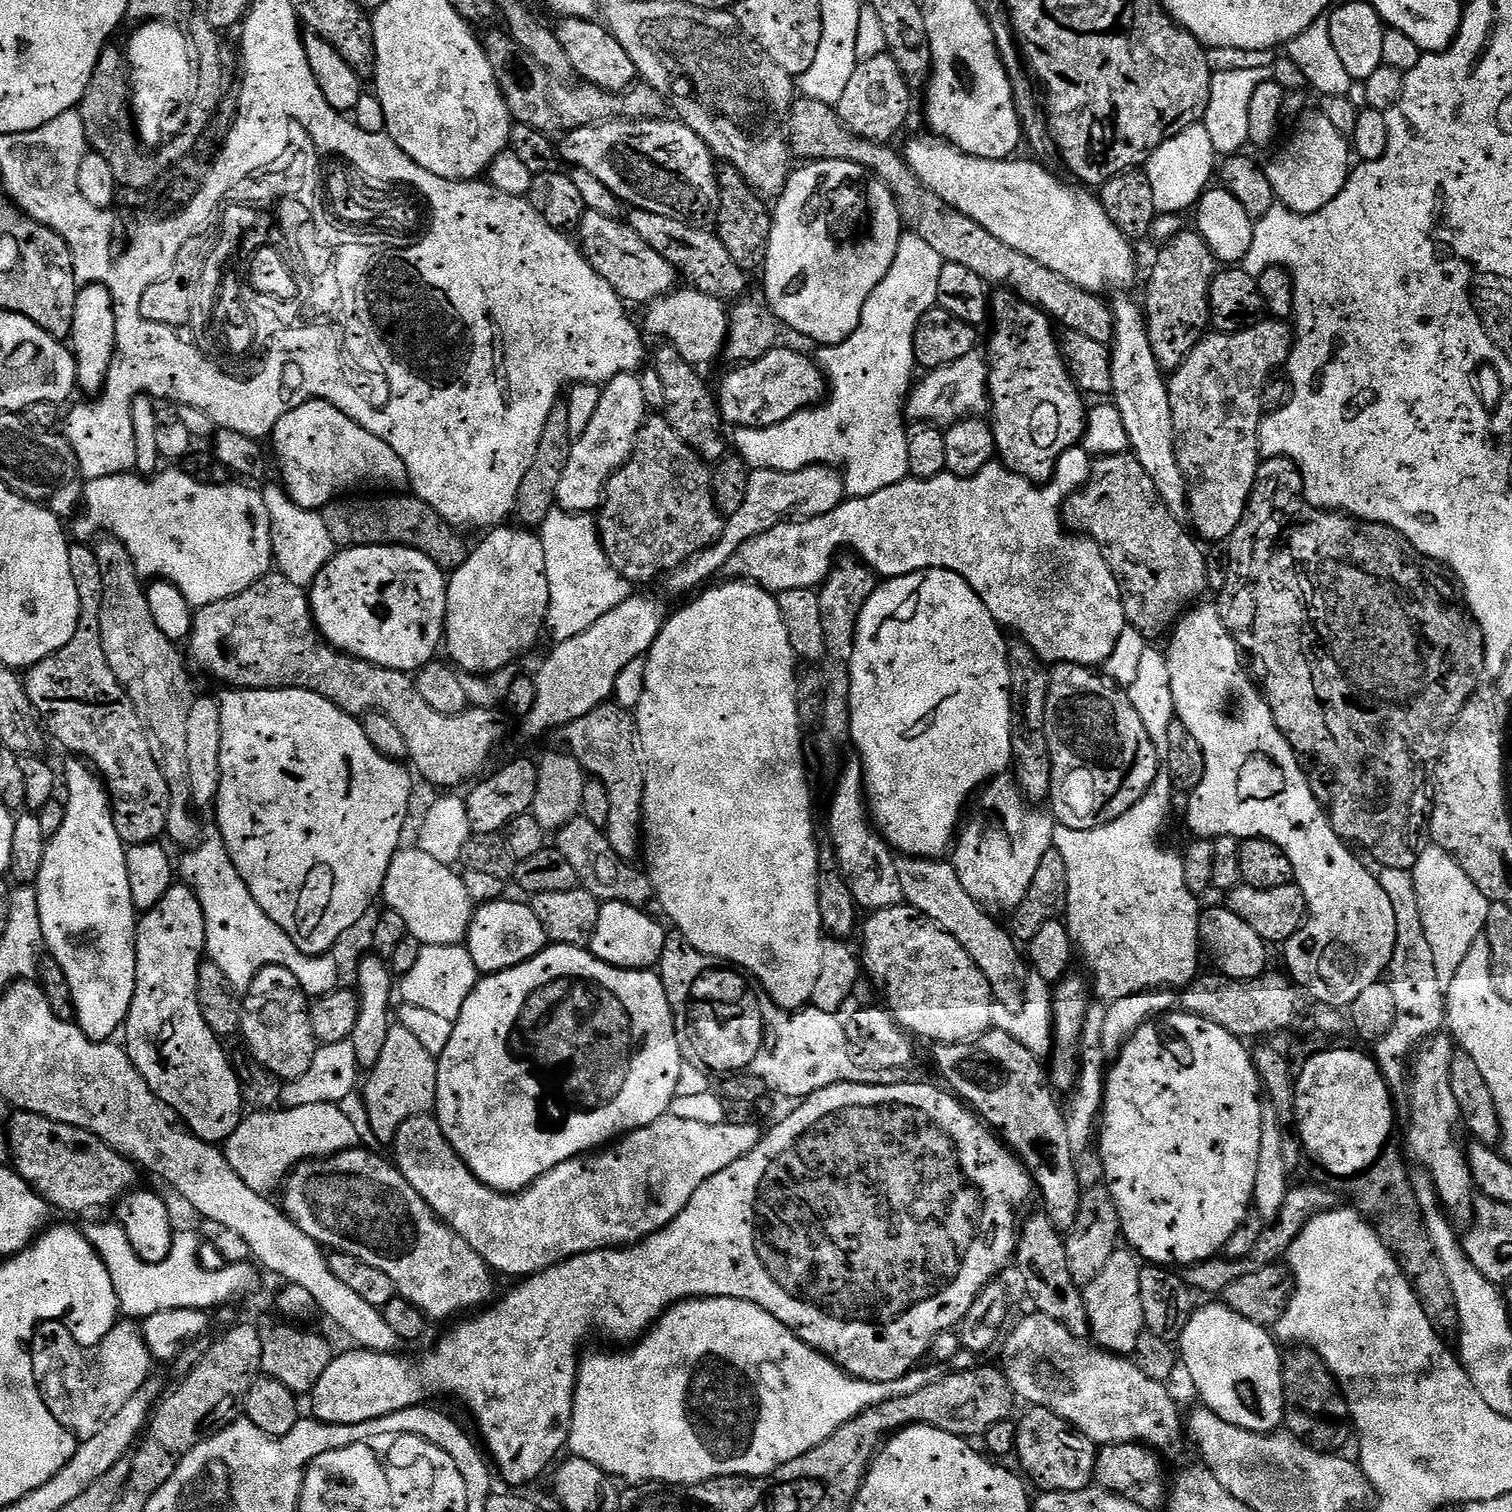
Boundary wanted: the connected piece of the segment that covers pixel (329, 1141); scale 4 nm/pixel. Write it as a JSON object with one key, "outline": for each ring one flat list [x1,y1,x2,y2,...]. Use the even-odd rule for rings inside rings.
{"outline":[[315,1104,281,1107,271,1112,253,1111,252,1116,245,1115,234,1134,223,1141,224,1157,239,1176,256,1176,255,1183,261,1189,272,1188,276,1183,277,1187,301,1160,331,1156,333,1152,361,1143,355,1122,342,1109,340,1104]]}

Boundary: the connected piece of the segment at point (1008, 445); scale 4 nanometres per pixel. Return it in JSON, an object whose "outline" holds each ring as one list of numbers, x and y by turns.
{"outline":[[1000,290,991,297,990,316,996,319,992,341,986,347,988,357,988,395,990,397,990,423,999,463,1014,474,1040,486,1052,479,1056,461,1066,450,1077,447,1084,439,1086,425,1085,397,1072,379,1064,362,1064,353,1058,336,1052,333,1053,321,1040,308,1021,302,1011,291]]}

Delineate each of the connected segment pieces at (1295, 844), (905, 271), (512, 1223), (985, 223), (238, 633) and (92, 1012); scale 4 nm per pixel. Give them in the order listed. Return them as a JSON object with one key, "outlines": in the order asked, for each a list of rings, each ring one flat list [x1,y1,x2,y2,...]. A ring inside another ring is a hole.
{"outlines":[[[1200,608,1197,612,1193,610,1185,611,1184,615,1176,621,1171,633,1168,648,1166,647,1166,655,1168,658,1168,670,1170,672,1170,690,1174,694,1174,706,1176,707,1176,715,1179,723,1186,726,1186,730,1190,730,1190,734,1194,734,1194,738,1198,738,1198,746,1202,746,1204,751,1204,777,1197,788,1192,789,1188,800,1188,828,1196,838,1215,838,1218,836,1234,836,1241,841,1259,838,1261,840,1269,840,1279,846,1286,854,1286,858,1290,858,1290,866,1292,867,1292,879,1295,884,1302,890,1302,894,1308,903,1308,914,1304,924,1296,931,1293,936,1283,945,1284,960,1288,963,1286,972,1289,977,1305,993,1309,992,1311,998,1317,1004,1329,1004,1335,1008,1344,1010,1354,1002,1354,998,1358,998,1358,994,1362,994,1362,990,1366,990,1366,986,1374,986,1383,976,1380,976,1389,971,1392,955,1394,954,1394,946,1396,945,1396,935,1398,934,1398,926,1394,922,1394,906,1390,903,1390,897,1386,894,1386,890,1382,890,1379,879,1375,875,1368,873,1368,868,1355,856,1357,853,1345,841,1340,839,1338,834,1334,834,1334,830,1328,821,1328,814,1324,811,1323,804,1316,799,1316,795,1312,792,1312,782,1309,773,1304,773,1305,765,1302,763,1301,757,1296,755,1295,750,1290,746,1290,742,1278,730,1278,726,1272,717,1272,711,1268,705,1268,701,1264,699,1259,687,1255,683,1248,681,1248,676,1244,673,1244,668,1240,665,1240,656,1242,657,1241,649,1238,647,1235,640,1232,639,1229,630,1220,620,1219,611,1208,608]],[[905,231,896,241,892,265,870,294,866,306,860,312,860,325,840,344,819,349,820,371,826,377,830,391,823,406,813,406,791,416,786,422,769,428,742,428,733,431,731,443,736,443,735,455,745,461,749,469,765,468,775,472,797,472,813,464,839,466,842,469,844,486,849,497,869,496,886,486,894,486,909,475,908,437,905,408,908,393,914,384,912,368,917,367,914,354,914,330,922,318,937,307,938,274,946,261,918,234]],[[425,1114,406,1118,397,1129,394,1163,402,1178,422,1194,436,1217,453,1228,486,1261,493,1273,527,1278,561,1264,571,1256,596,1252,600,1248,627,1246,665,1228,686,1207,702,1182,741,1160,760,1141,761,1135,761,1129,756,1129,752,1122,707,1124,669,1114,650,1126,635,1128,611,1146,554,1166,554,1170,542,1174,524,1191,513,1194,496,1192,481,1182,452,1149,435,1115]],[[931,135,920,136,917,140,912,140,908,144,908,149,903,149,902,155,907,160,908,165,912,168,912,173,923,182,934,194,938,194,938,198,942,198,951,208,956,208,962,214,966,214,974,222,981,224,987,232,994,234,994,238,998,238,1006,246,1010,246,1014,250,1018,250,1022,254,1026,254,1030,258,1034,258,1034,262,1038,262,1042,266,1046,266,1050,270,1054,270,1054,274,1062,274,1062,278,1066,278,1074,286,1078,286,1082,290,1090,293,1105,294,1104,292,1112,292,1116,288,1116,280,1112,277,1112,272,1108,269,1108,264,1104,260,1096,260,1096,256,1112,256,1116,252,1116,240,1122,239,1120,248,1124,251,1124,260,1128,264,1132,264,1136,260,1136,252,1132,249,1133,241,1125,238,1125,232,1115,224,1115,222,1108,217,1104,205,1100,203,1095,195,1092,196,1091,191,1081,190,1079,187,1071,188,1068,184,1063,184,1056,176,1051,176,1046,169,1035,159,1020,160,1021,158,1009,158,1006,160,983,160,977,156,971,156,965,152,960,152,958,149,953,148,947,141,933,138]],[[269,574,263,576,258,582,254,582,244,592,240,592,237,596,231,596,225,600,219,600,213,604,205,604,193,615,192,618,192,635,190,637,192,643,192,660,204,672,209,672,216,680,228,684,233,689,241,688,301,688,302,690,310,690,322,694,322,698,326,698,330,702,334,702,334,706,338,706,346,714,357,718,363,718,370,712,381,712,386,714,386,718,390,718,390,722,394,722,394,726,398,726,398,730,402,730,402,738,406,738,406,746,411,763,416,763,415,771,425,776,432,784,444,788,440,790,452,790,455,784,460,784,463,780,468,780,471,776,479,777,485,771,484,763,492,756,492,751,503,742,508,736,508,724,495,712,492,708,475,708,469,707,466,711,457,716,447,716,446,714,438,714,438,710,432,709,429,704,422,698,422,694,416,689,416,681,407,672,399,672,393,668,383,668,377,664,367,664,365,660,358,660,348,655,347,652,339,652,336,648,329,645,328,641,320,635,320,629,316,626,316,619,312,616,312,606,310,596,305,589,294,586,294,582,290,582,290,578,279,574]],[[83,763,80,764,72,764,68,768,68,788,72,793,69,794,68,800,66,799,64,821,58,830,58,834,54,834,47,841,41,870,37,874,34,887,38,894,38,914,40,915,42,934,44,935,43,947,46,949,47,955,51,959,56,960,58,966,62,966,62,971,66,973,66,982,70,982,75,1023,79,1024,81,1030,86,1034,86,1038,108,1042,115,1037,112,1036,115,1032,117,1035,123,1029,126,1021,129,1019,128,1011,134,1008,136,999,136,925,138,923,138,910,130,898,130,878,126,870,128,854,126,845,121,840,118,830,112,821,114,809,110,803,110,793,102,783,101,777,91,767,85,766]]]}

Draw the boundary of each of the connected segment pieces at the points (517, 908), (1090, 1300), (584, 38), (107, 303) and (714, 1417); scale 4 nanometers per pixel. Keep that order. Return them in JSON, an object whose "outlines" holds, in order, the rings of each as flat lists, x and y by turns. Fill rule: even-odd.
{"outlines":[[[508,899,491,900,489,904,481,904,473,911,466,947,470,958,474,958,477,973,491,974,516,968,528,960,535,960,536,955,543,952,549,943,544,927,540,925,532,907,527,903,515,904]],[[1124,1246,1117,1247,1116,1252,1110,1254,1110,1262,1106,1262,1094,1282,1082,1288,1091,1339,1105,1352,1112,1352,1115,1356,1131,1357,1138,1346,1138,1338,1146,1331,1142,1294,1138,1287,1141,1267,1137,1253]],[[565,16,559,23,560,25,555,25,554,28,558,42,562,42,562,50,570,62,573,73,583,83,621,94,637,83,636,67,634,62,630,62,630,54,622,50,618,38,614,38,614,34,610,34,608,27,605,27,599,19,583,20]],[[85,284,76,293,70,351,76,358,76,382,79,391,103,393,104,383,111,370,112,359,116,356,116,306,112,302,112,290,104,284]],[[693,1298,685,1300,679,1306,673,1306,664,1313,662,1322,655,1325,654,1330,647,1333,646,1338,639,1341,640,1348,636,1348,632,1352,632,1356,588,1356,583,1357,582,1363,579,1365,576,1374,576,1407,574,1409,574,1419,572,1421,572,1429,568,1432,567,1447,573,1448,571,1451,577,1456,581,1456,584,1460,592,1460,594,1466,605,1469,609,1477,615,1476,636,1476,632,1478,654,1478,655,1483,658,1484,700,1484,704,1480,710,1480,713,1476,768,1476,776,1468,782,1467,786,1462,790,1462,794,1458,798,1458,802,1454,806,1454,815,1446,820,1444,826,1436,834,1434,834,1430,838,1430,847,1420,852,1420,860,1412,865,1412,867,1408,878,1406,883,1400,893,1400,895,1396,905,1396,906,1394,914,1394,914,1390,918,1390,922,1383,922,1377,919,1376,919,1371,913,1370,905,1374,903,1380,891,1380,885,1384,875,1384,869,1380,858,1380,850,1378,847,1372,842,1372,837,1364,833,1364,827,1356,817,1354,812,1348,808,1347,806,1342,797,1340,793,1337,792,1333,785,1330,782,1325,777,1324,773,1316,768,1316,766,1310,761,1308,753,1308,750,1302,745,1300,730,1300,727,1298]]]}

